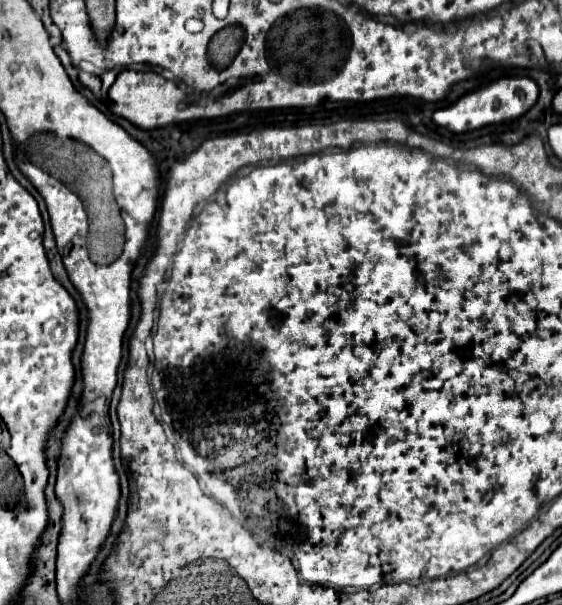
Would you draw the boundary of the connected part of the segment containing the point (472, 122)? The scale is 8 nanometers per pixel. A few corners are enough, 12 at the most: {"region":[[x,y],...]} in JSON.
{"region":[[502,77],[434,111],[452,133],[516,119],[538,99],[530,77]]}

